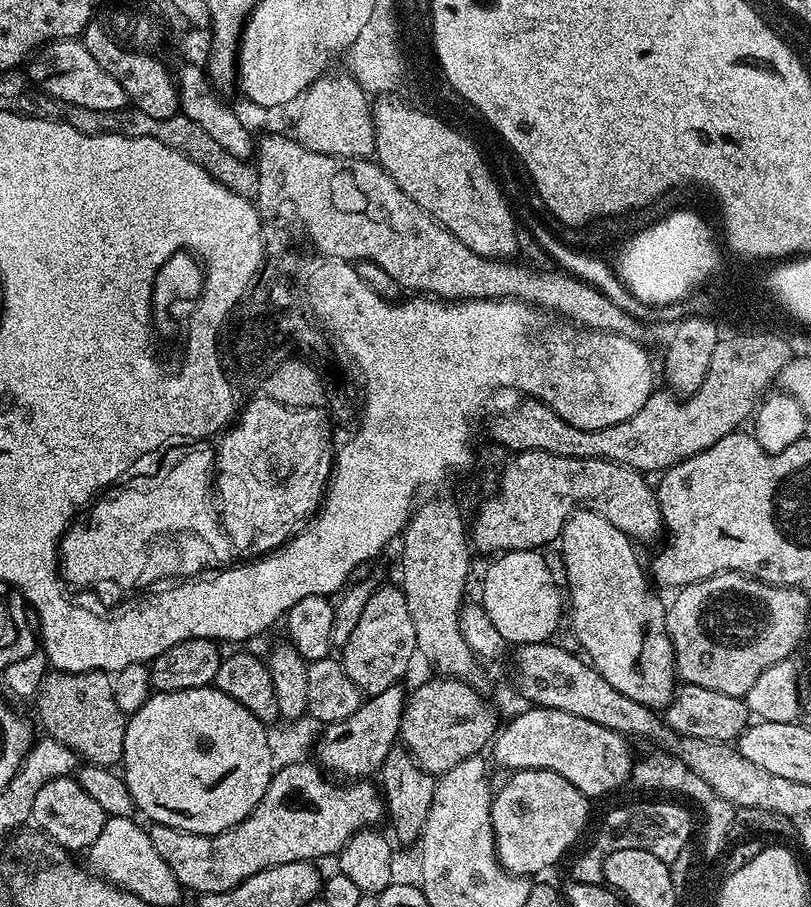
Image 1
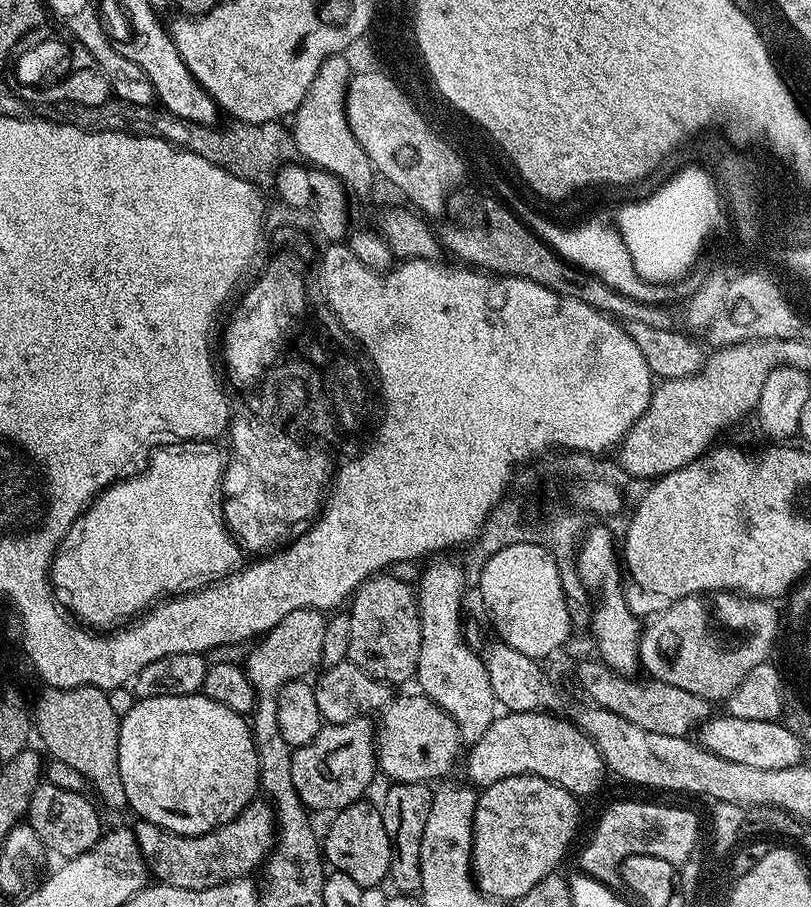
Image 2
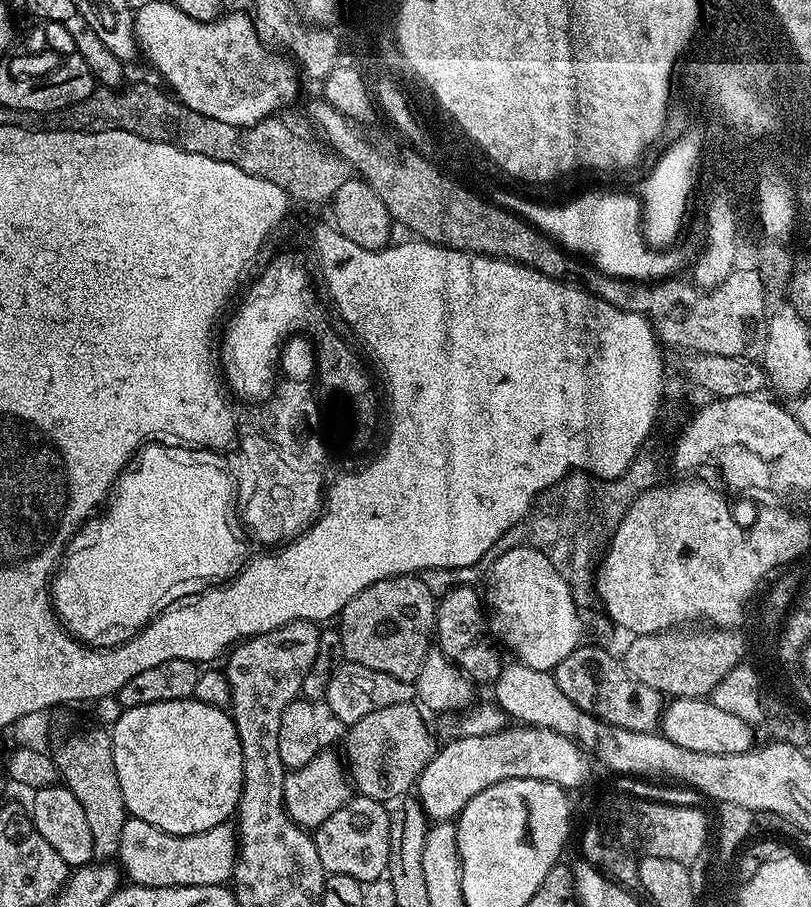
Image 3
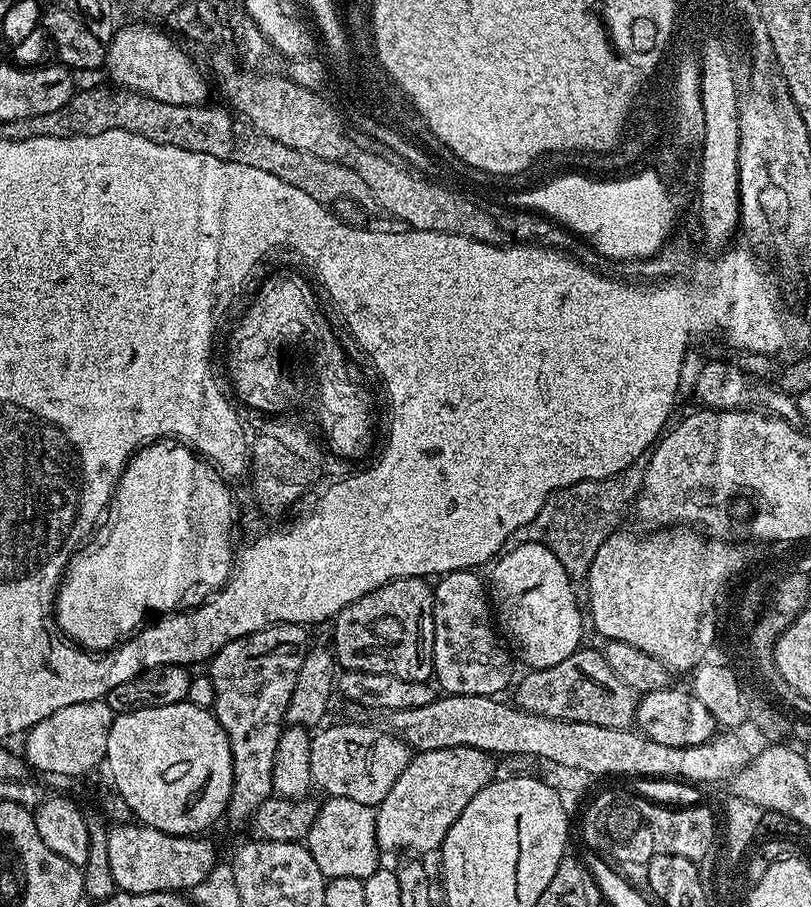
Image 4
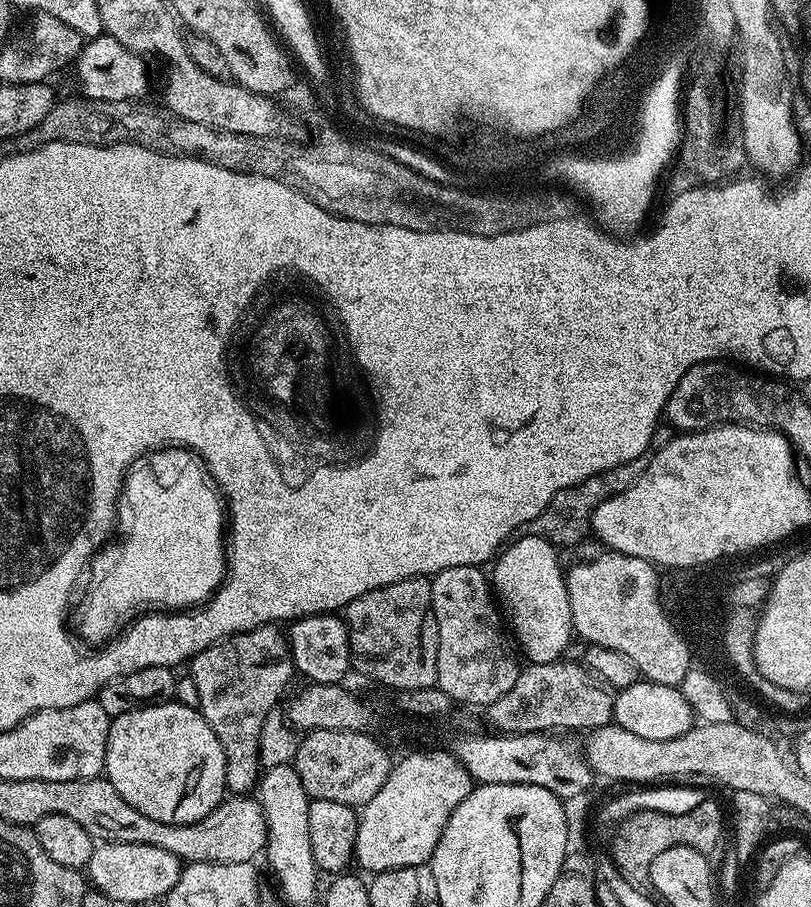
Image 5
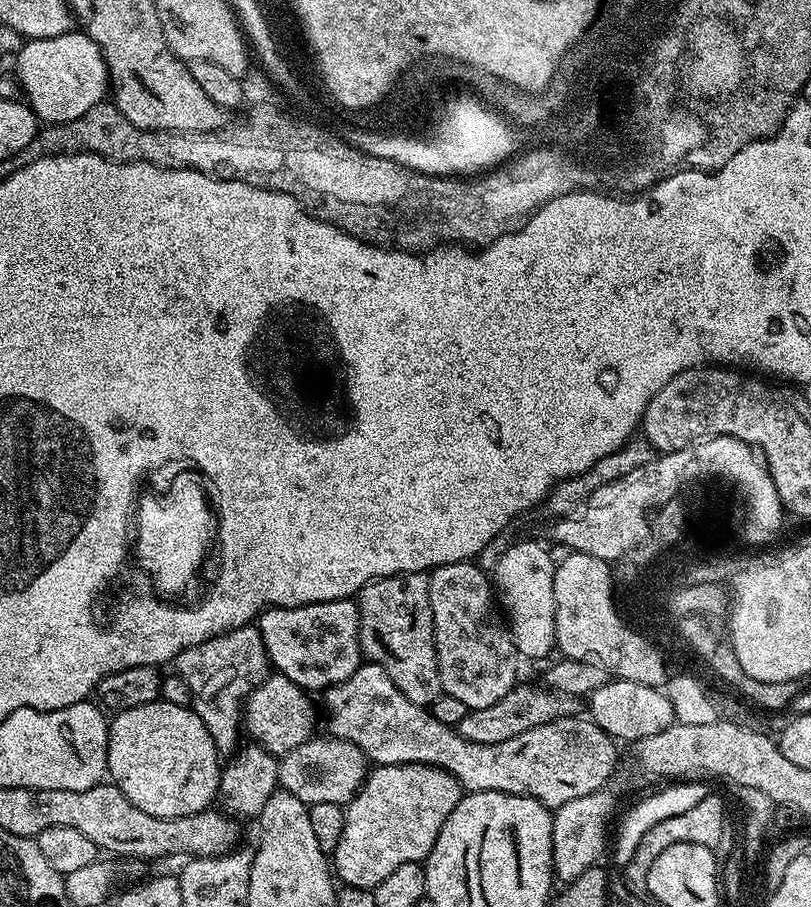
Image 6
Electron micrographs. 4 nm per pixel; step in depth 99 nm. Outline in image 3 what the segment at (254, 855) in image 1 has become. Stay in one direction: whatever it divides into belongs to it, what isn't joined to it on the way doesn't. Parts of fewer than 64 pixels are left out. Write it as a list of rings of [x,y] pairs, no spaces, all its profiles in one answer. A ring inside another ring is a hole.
[[[128,816],[122,827],[118,864],[131,883],[147,888],[227,885],[236,869],[237,851],[238,832],[231,823],[219,824],[198,834],[179,836],[158,830],[158,826],[150,826],[150,822],[142,822],[137,816]]]

